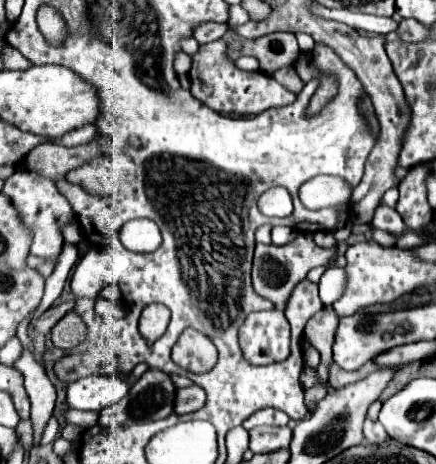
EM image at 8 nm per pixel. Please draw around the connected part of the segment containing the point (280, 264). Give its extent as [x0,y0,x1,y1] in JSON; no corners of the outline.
[252,233,334,309]

